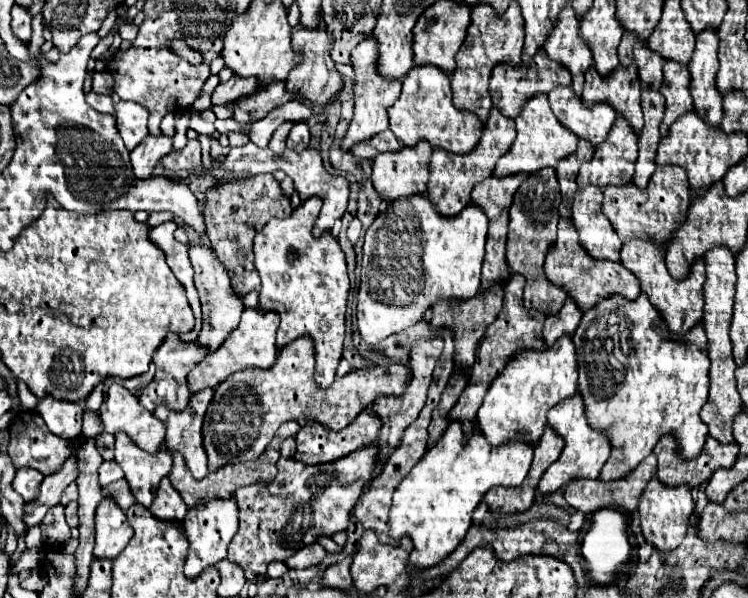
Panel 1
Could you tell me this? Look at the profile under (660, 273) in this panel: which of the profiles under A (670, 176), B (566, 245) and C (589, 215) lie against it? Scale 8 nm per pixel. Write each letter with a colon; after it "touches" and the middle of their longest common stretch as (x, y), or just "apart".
A: touches (645, 237)
B: touches (632, 272)
C: touches (620, 250)

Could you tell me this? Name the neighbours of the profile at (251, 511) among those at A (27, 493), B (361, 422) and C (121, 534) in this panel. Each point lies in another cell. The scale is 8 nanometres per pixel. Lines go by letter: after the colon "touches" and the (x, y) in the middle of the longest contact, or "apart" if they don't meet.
A: apart
B: touches (334, 459)
C: apart

